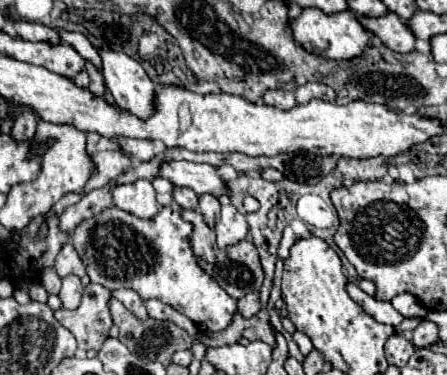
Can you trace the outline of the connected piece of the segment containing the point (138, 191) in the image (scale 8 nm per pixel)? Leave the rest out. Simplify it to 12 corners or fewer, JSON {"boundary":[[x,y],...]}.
{"boundary":[[136,180],[114,188],[114,204],[150,220],[162,210],[152,182]]}

